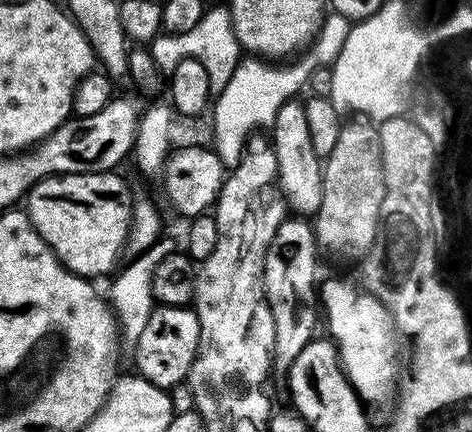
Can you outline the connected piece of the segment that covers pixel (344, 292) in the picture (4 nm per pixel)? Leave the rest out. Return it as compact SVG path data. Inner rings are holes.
M329 281L325 286L323 284L320 286L319 305L323 310L323 325L325 321L326 327L329 328L328 336L337 346L342 370L354 390L369 405L370 403L381 405L389 400L392 402L399 389L399 381L397 385L398 338L395 336L391 318L385 312L381 301L364 288L356 289L349 281Z

